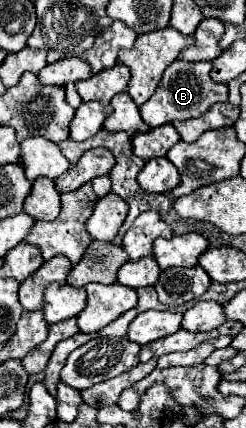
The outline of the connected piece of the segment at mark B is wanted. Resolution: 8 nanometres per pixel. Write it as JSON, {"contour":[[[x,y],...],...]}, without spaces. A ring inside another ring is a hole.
{"contour":[[[175,60],[163,74],[155,94],[149,98],[149,102],[139,106],[141,118],[151,126],[163,126],[175,120],[187,120],[187,118],[197,118],[203,112],[207,112],[213,104],[225,102],[227,100],[227,86],[217,84],[209,76],[211,72],[211,62],[185,62],[185,60]]]}

